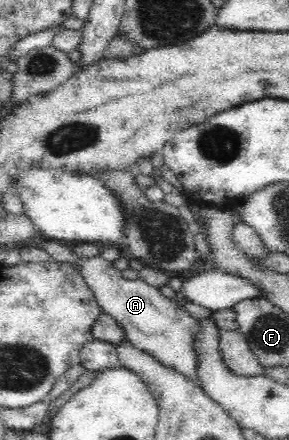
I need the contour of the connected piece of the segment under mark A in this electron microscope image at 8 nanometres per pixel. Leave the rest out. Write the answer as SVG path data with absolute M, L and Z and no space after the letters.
M50 239L35 244L35 247L43 247L49 253L51 260L60 263L73 264L89 289L94 294L101 311L112 318L121 326L126 334L126 340L133 347L153 355L164 366L178 370L190 380L200 386L196 377L196 355L192 353L193 332L197 330L197 320L185 310L181 310L171 298L159 293L159 288L149 285L139 279L125 280L121 272L113 266L113 261L103 260L99 256L95 258L79 258L71 250L71 246L63 246L61 241Z

